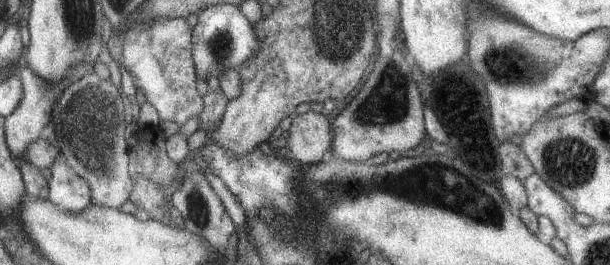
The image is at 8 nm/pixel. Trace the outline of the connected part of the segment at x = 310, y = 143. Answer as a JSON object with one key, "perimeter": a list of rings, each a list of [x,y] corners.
{"perimeter":[[[307,111],[291,116],[285,152],[301,165],[309,165],[325,158],[331,143],[331,124],[327,116]]]}

